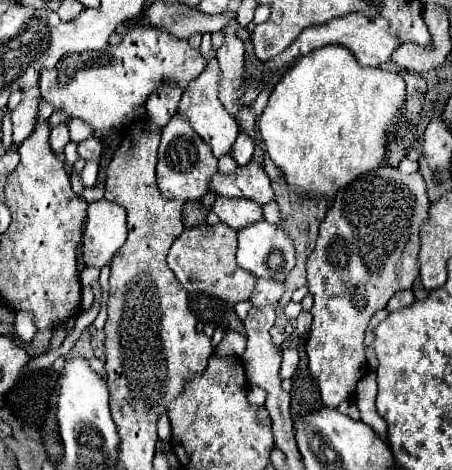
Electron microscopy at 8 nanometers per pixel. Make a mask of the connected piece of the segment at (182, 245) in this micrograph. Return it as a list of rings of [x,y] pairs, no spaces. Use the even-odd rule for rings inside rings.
[[[225,223],[217,225],[199,225],[195,229],[185,229],[173,243],[167,255],[167,265],[175,273],[181,287],[189,293],[205,293],[217,297],[229,305],[237,305],[241,301],[249,301],[253,293],[253,285],[257,277],[249,271],[241,269],[235,263],[237,249],[237,231],[227,227]]]

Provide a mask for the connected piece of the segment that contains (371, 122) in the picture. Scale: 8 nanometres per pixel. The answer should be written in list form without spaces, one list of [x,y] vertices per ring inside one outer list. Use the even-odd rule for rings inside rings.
[[[327,45],[303,55],[275,85],[269,103],[259,119],[259,131],[267,155],[285,173],[287,185],[291,189],[313,191],[331,199],[339,187],[345,187],[361,173],[371,171],[383,163],[387,153],[385,133],[393,125],[393,119],[399,115],[403,103],[403,77],[391,77],[389,71],[379,67],[365,69],[343,45]]]

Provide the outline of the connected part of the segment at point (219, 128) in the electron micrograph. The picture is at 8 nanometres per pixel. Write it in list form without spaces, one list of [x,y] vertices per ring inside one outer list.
[[[213,55],[213,61],[209,63],[209,67],[187,85],[187,89],[179,101],[179,113],[191,121],[197,135],[213,149],[213,155],[227,155],[231,151],[231,147],[239,135],[239,125],[233,121],[233,117],[225,111],[225,107],[219,101],[219,64],[215,55]]]

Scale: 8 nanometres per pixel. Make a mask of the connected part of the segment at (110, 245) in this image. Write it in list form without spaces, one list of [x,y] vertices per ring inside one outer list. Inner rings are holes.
[[[107,199],[95,201],[87,209],[87,223],[83,231],[83,261],[87,267],[103,269],[111,263],[115,253],[125,245],[127,223],[125,209]]]

